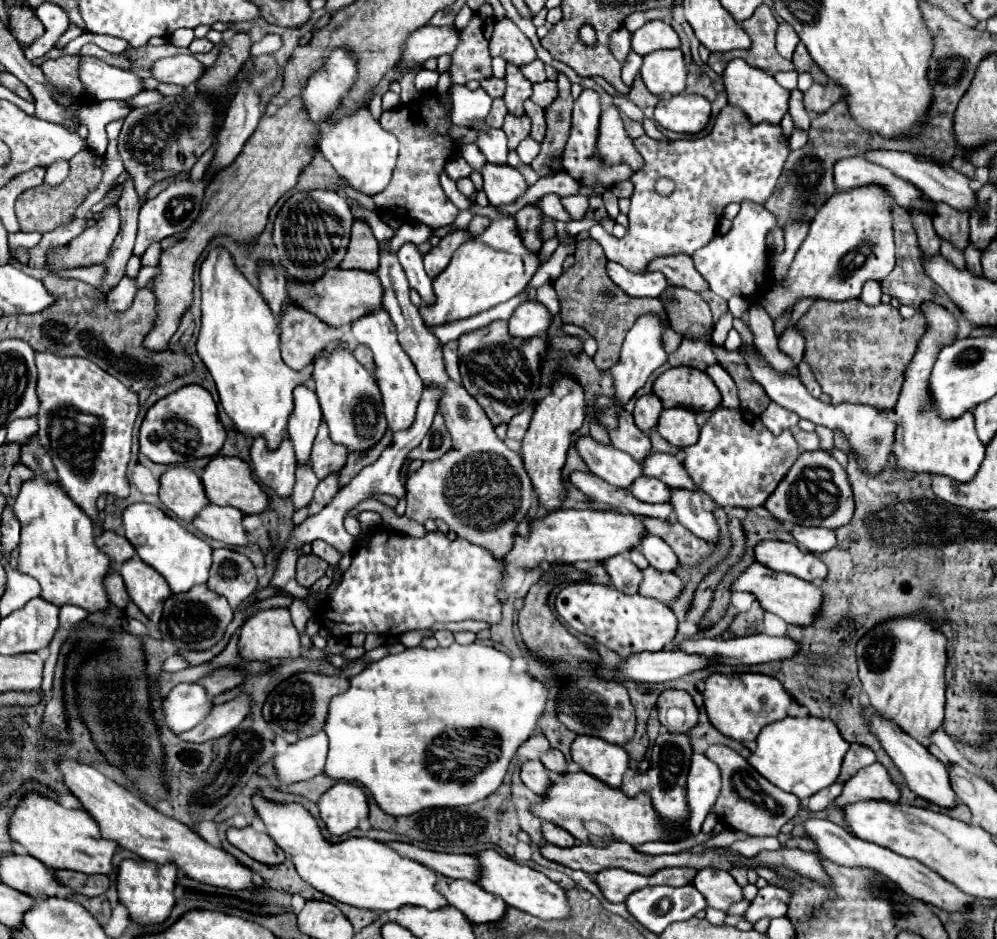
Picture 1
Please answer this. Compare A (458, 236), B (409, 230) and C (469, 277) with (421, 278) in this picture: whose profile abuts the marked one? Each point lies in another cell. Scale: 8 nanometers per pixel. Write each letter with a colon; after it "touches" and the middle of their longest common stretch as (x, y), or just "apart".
A: touches (425, 269)
B: touches (407, 241)
C: touches (433, 293)

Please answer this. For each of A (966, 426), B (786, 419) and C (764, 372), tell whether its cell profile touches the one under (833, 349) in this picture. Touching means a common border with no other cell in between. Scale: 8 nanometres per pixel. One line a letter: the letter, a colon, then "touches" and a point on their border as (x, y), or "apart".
A: touches (910, 357)
B: apart
C: touches (862, 404)

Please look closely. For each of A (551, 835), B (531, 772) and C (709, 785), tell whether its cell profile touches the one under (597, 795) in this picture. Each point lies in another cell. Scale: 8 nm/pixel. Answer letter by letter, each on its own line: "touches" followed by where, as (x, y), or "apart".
A: touches (562, 828)
B: touches (550, 788)
C: touches (690, 828)

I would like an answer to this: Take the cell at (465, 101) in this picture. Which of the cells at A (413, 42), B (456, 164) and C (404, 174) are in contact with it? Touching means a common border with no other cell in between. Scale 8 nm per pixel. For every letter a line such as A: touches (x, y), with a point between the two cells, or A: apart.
A: apart
B: apart
C: touches (450, 114)

